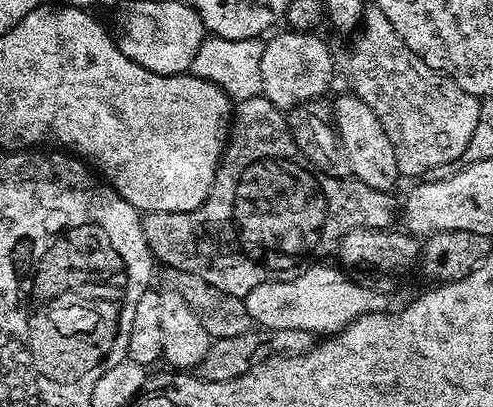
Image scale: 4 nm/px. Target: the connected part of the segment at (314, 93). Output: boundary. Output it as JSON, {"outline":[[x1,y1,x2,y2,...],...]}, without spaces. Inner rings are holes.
{"outline":[[282,30,282,35,277,35,273,40,268,40,263,49,263,85,261,94,271,105,288,109,300,103,312,103,320,100,320,95,329,87,333,79,333,55,329,47,320,39,320,34,307,31]]}

